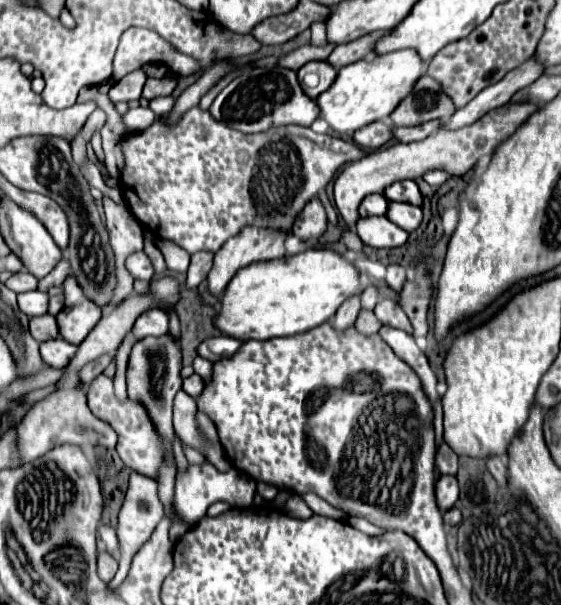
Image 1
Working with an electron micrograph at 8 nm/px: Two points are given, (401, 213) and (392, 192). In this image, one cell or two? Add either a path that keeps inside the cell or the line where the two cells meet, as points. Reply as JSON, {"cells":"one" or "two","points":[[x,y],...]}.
{"cells":"two","points":[[388,201],[404,202],[407,204],[414,204],[415,206],[421,207]]}

